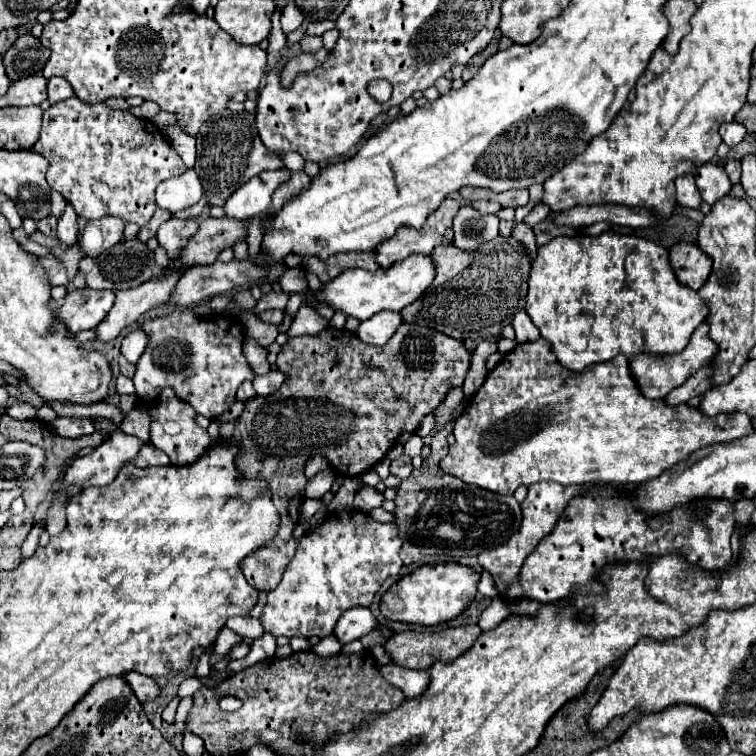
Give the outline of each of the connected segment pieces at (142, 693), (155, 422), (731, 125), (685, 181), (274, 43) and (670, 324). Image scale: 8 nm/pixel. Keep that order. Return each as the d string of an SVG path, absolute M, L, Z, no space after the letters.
M126 672L126 674L124 674L124 680L128 680L128 686L134 690L136 698L138 698L140 702L154 700L154 698L160 694L160 688L158 688L158 684L154 682L154 678L140 676L140 674L136 674L136 672Z
M164 388L158 396L156 402L152 404L144 404L144 410L148 410L152 414L152 428L150 428L150 444L154 444L156 448L160 448L162 452L168 454L168 458L172 460L172 464L190 464L194 462L208 446L210 446L210 436L204 428L198 428L198 424L194 422L196 412L182 402L172 388Z
M728 122L728 124L722 124L720 126L720 136L722 136L722 142L728 144L728 146L736 146L744 140L746 136L746 128L738 122Z
M684 174L680 178L676 178L676 200L680 206L688 206L688 208L698 208L702 198L700 192L694 184L694 176L692 174Z
M280 22L272 24L272 32L270 32L270 36L268 36L268 42L270 42L268 54L276 54L276 52L286 44L286 36L284 36L284 32L282 32L282 28L280 28Z
M602 232L600 236L582 238L560 236L538 248L528 280L526 312L542 338L552 344L558 362L572 372L582 372L590 364L612 360L616 354L676 354L684 350L696 326L708 316L708 306L698 292L692 292L692 288L698 290L710 276L710 270L712 258L694 242L674 244L668 262L668 252L662 246L638 236L624 236L618 232Z

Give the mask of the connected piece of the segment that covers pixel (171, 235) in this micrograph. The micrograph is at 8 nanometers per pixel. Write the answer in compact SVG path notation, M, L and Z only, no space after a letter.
M170 218L168 222L164 222L158 228L158 242L160 246L168 252L168 258L172 260L172 256L176 256L176 252L180 252L180 248L184 248L184 244L188 244L188 240L196 234L198 224L194 220L180 220L180 218Z

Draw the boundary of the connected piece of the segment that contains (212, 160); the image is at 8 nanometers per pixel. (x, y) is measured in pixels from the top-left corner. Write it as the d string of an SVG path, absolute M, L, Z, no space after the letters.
M226 110L212 116L212 120L202 124L196 142L198 142L198 158L194 170L206 194L220 196L222 200L232 196L232 192L236 192L236 188L240 188L240 184L244 184L252 176L258 176L264 170L284 168L284 160L278 154L268 152L260 142L252 112Z

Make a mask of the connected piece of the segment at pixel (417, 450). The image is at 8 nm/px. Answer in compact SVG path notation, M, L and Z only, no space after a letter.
M414 434L404 445L403 445L403 453L410 456L411 458L415 456L419 456L421 454L421 450L424 447L424 443L422 438L416 434Z

